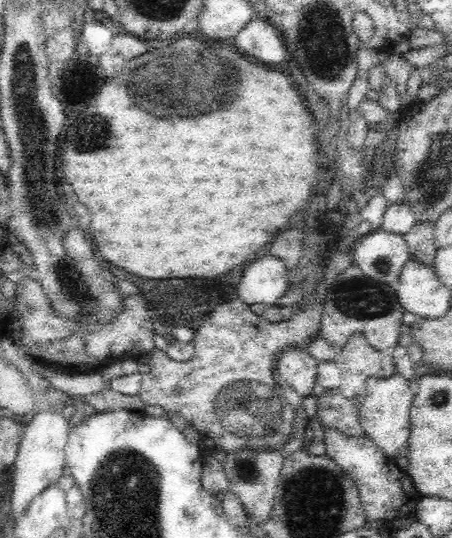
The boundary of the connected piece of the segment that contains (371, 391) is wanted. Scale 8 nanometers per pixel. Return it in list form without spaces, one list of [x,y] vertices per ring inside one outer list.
[[[396,372],[388,378],[369,378],[366,381],[358,418],[363,434],[372,439],[386,456],[397,456],[400,448],[407,444],[411,432],[410,408],[414,396],[409,389],[409,380]]]

